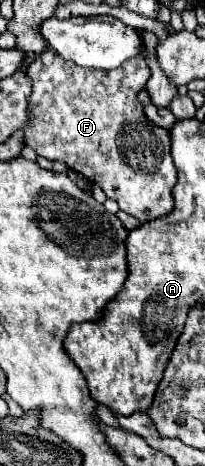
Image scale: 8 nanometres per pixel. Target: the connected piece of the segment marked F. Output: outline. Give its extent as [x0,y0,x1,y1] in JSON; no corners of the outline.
[24,50,178,224]

